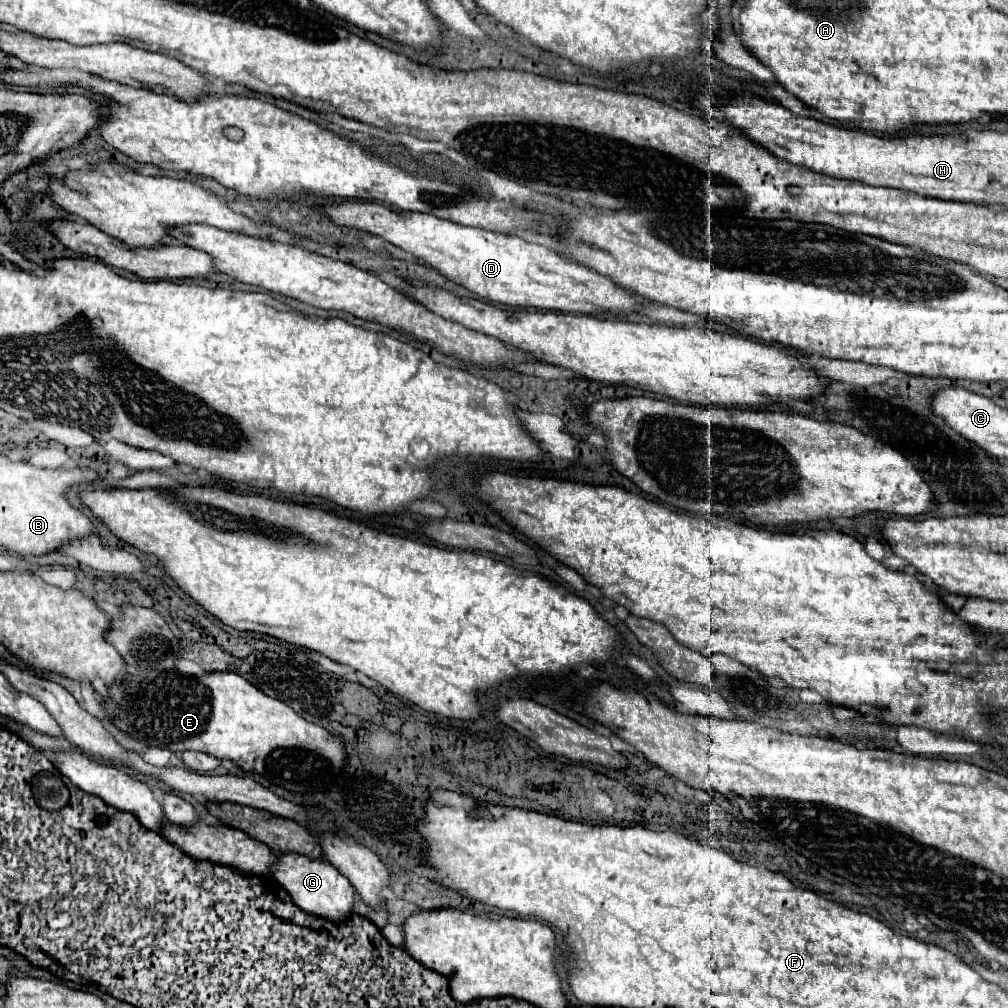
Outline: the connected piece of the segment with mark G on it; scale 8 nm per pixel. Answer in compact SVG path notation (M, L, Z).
M281 854L273 870L275 870L273 876L277 878L277 882L291 894L293 902L301 906L301 910L321 918L325 916L327 920L333 920L333 922L345 922L353 914L355 888L327 860L311 860L297 854Z

